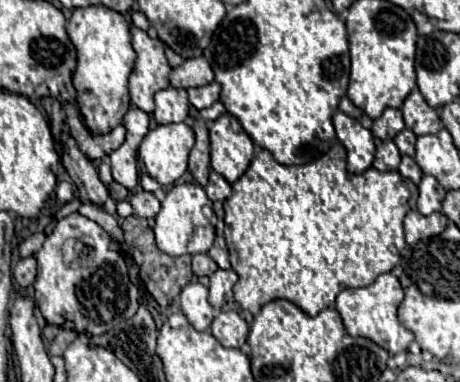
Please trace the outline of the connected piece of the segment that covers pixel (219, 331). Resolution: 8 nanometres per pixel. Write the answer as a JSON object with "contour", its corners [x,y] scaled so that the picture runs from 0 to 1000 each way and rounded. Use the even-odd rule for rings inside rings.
{"contour":[[[507,812],[480,817],[463,848],[459,848],[459,874],[493,911],[524,911],[537,890],[541,853],[537,843]]]}

